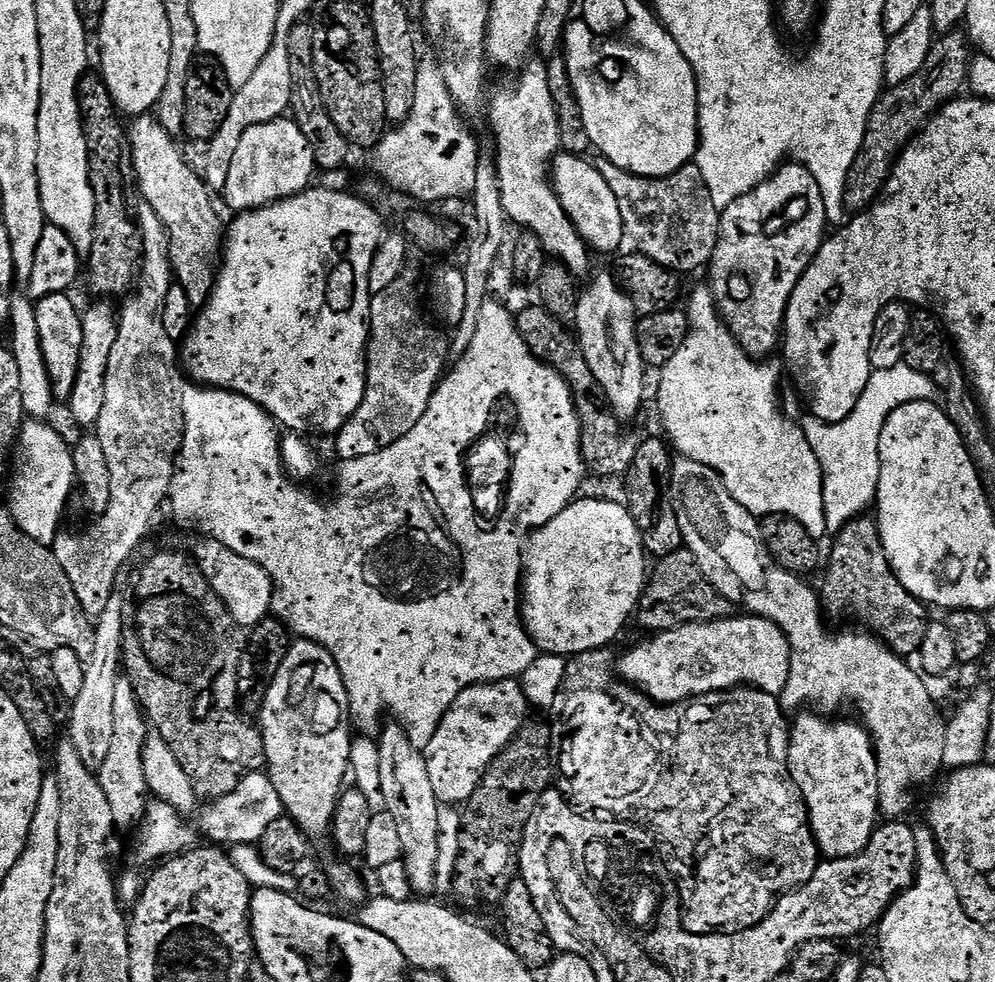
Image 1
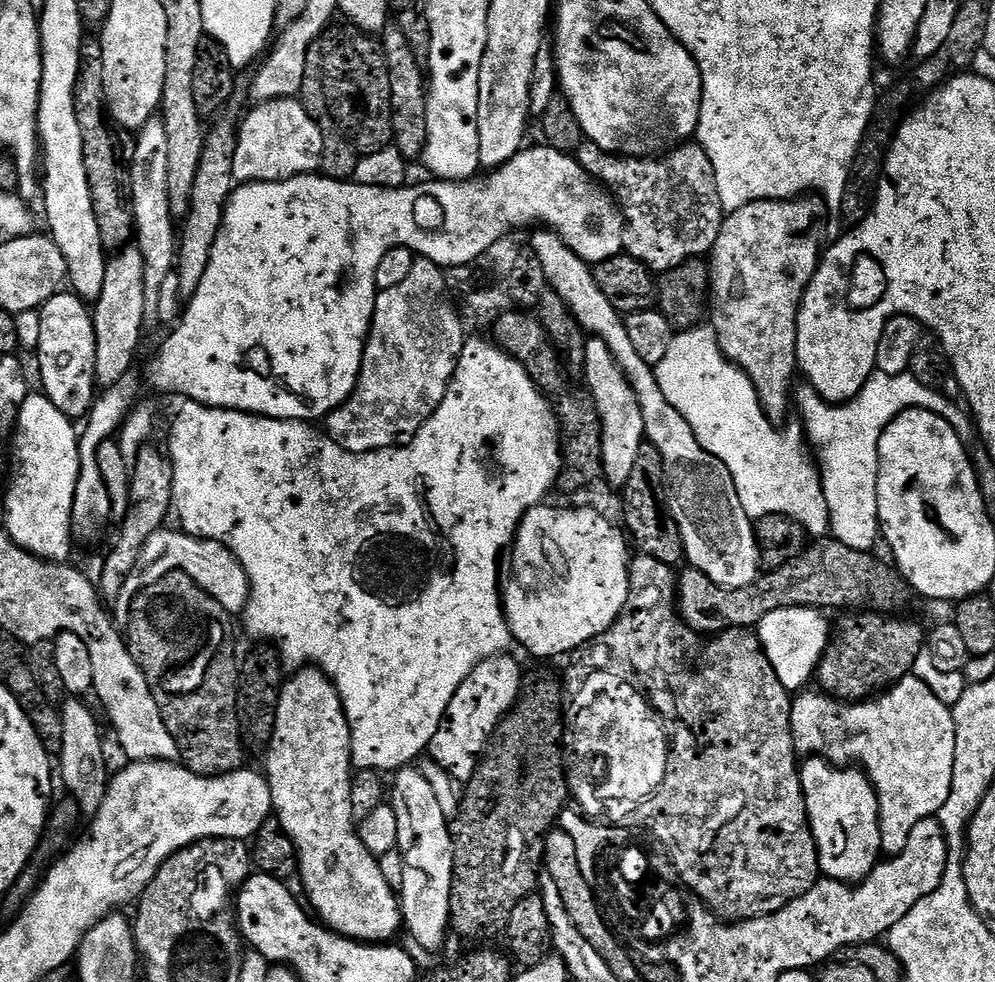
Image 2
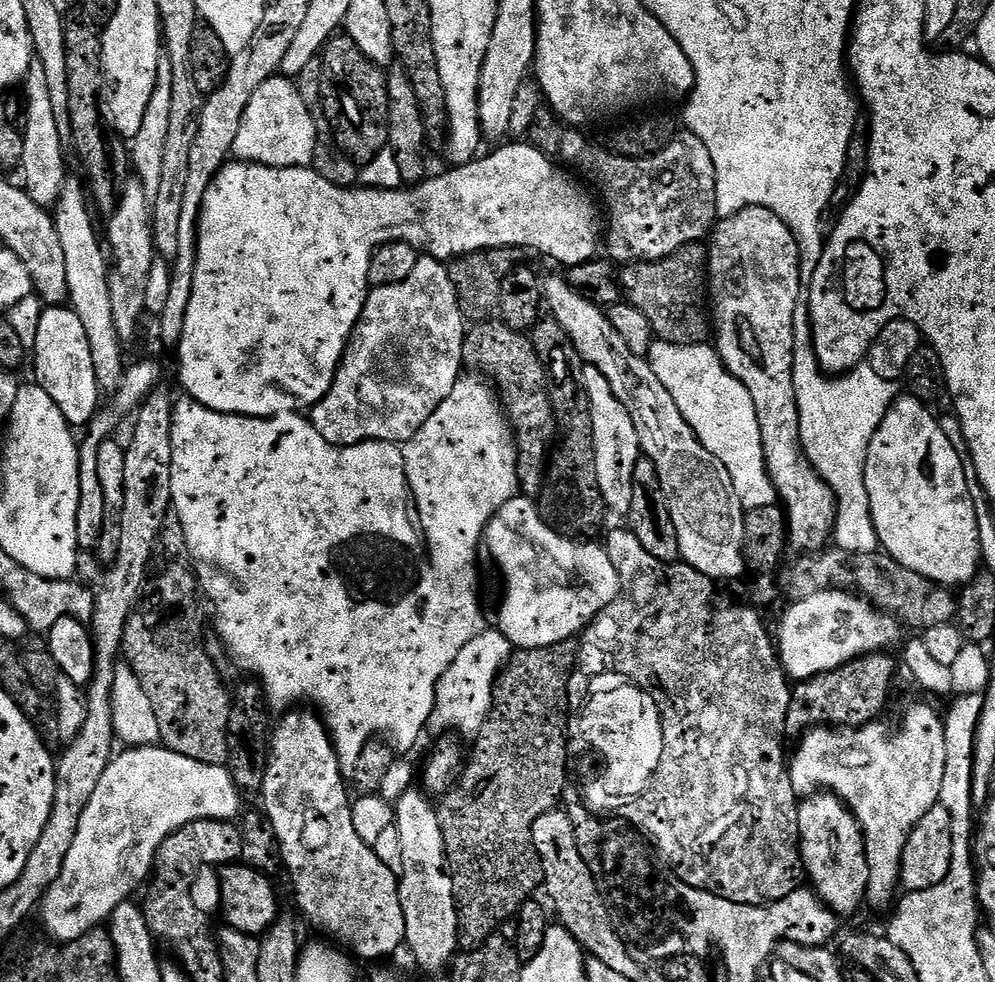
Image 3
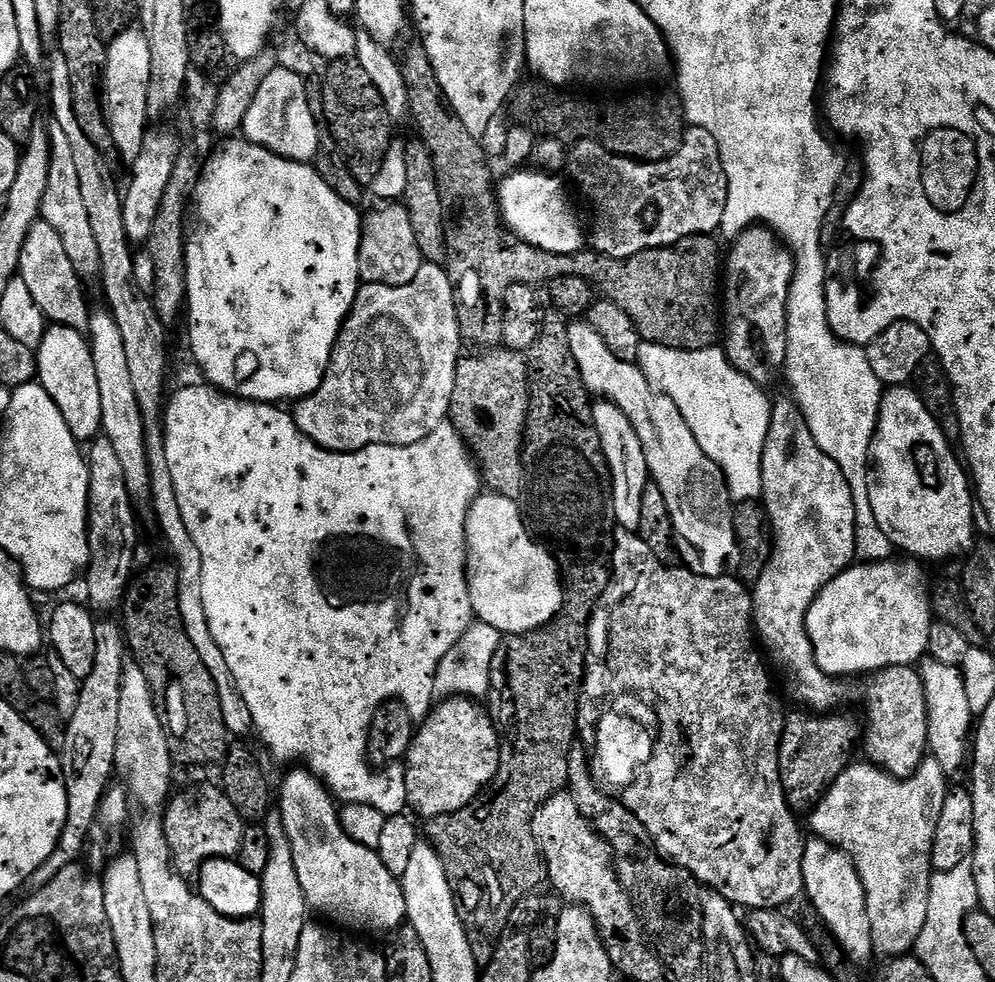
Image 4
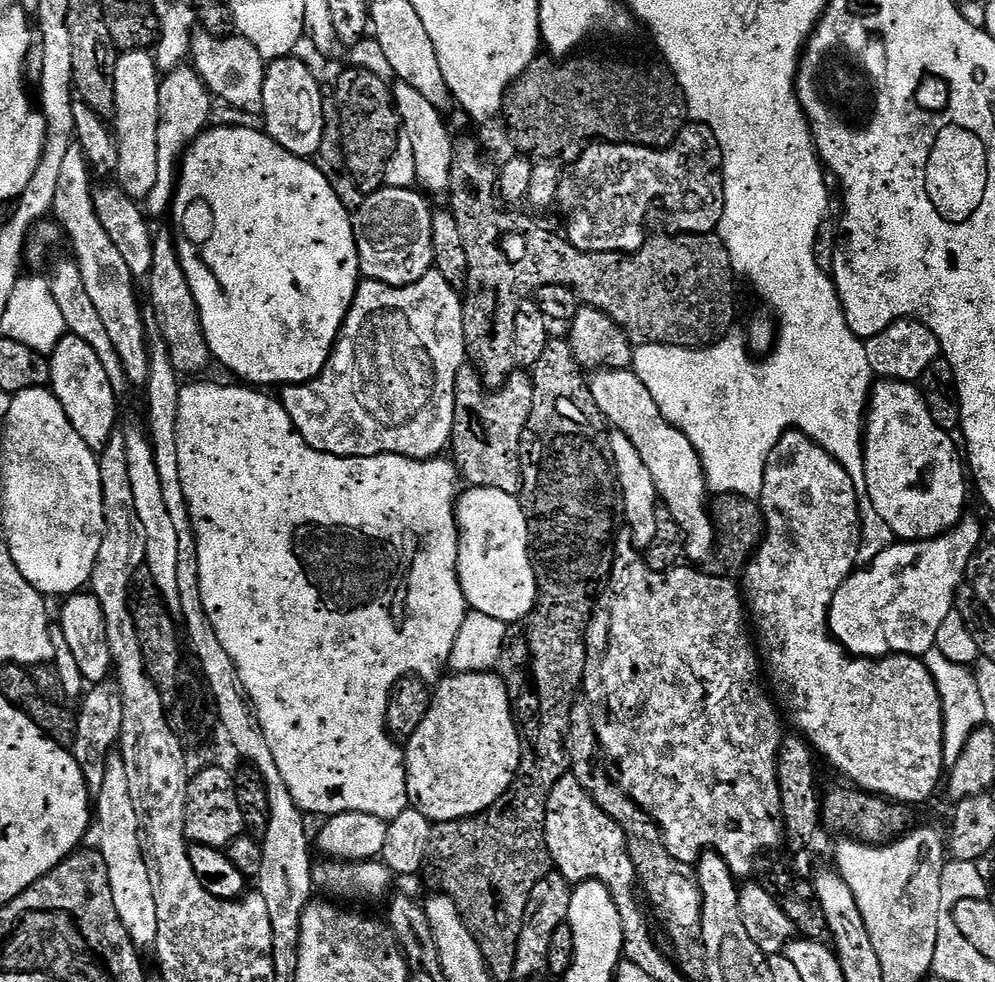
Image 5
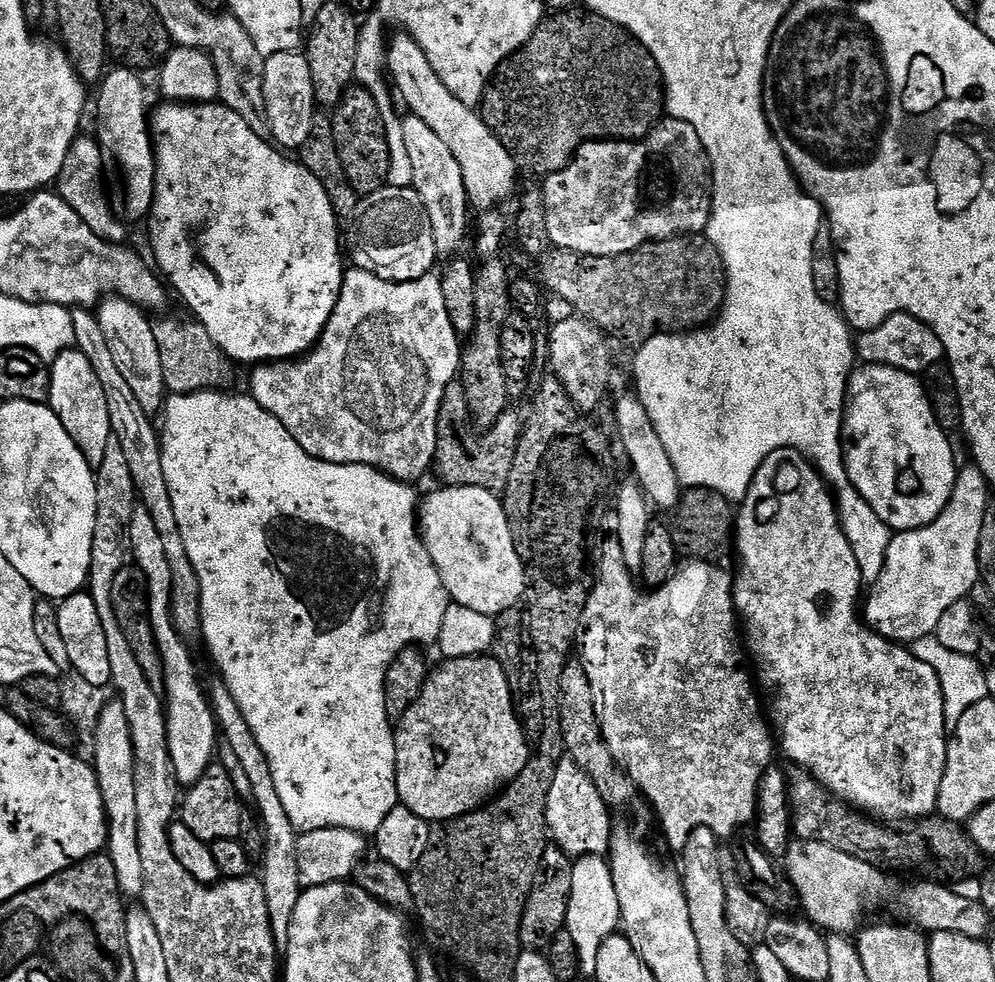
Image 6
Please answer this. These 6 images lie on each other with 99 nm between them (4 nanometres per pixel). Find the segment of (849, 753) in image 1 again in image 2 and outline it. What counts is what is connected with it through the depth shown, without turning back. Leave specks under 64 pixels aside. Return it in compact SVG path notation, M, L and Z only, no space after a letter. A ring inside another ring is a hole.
M808 758L799 765L800 785L804 791L804 805L808 811L807 827L816 843L818 868L827 879L859 882L871 874L880 856L880 799L868 781L868 775L856 766L837 766L823 758Z

